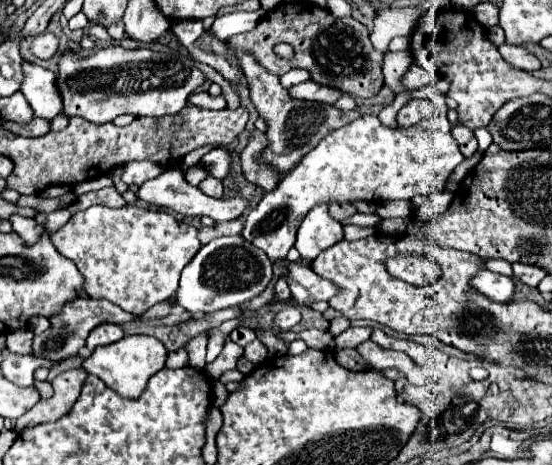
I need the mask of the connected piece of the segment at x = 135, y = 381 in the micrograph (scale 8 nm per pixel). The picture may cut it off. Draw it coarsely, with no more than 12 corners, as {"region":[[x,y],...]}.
{"region":[[124,335],[82,359],[120,397],[136,399],[164,367],[164,345]]}

